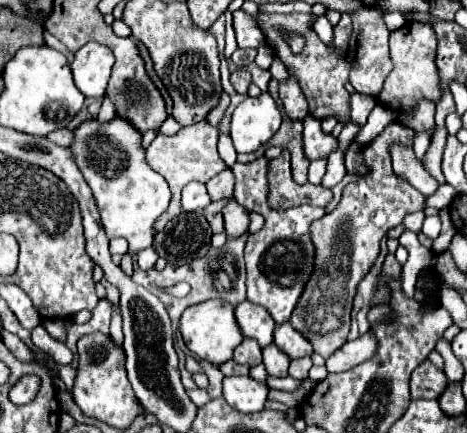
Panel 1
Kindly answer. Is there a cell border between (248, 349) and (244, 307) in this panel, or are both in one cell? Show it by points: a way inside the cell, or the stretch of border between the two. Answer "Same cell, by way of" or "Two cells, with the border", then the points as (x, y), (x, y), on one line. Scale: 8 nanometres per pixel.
Two cells, with the border (244, 338), (252, 338), (253, 340), (257, 340), (259, 346), (261, 346), (262, 349)

